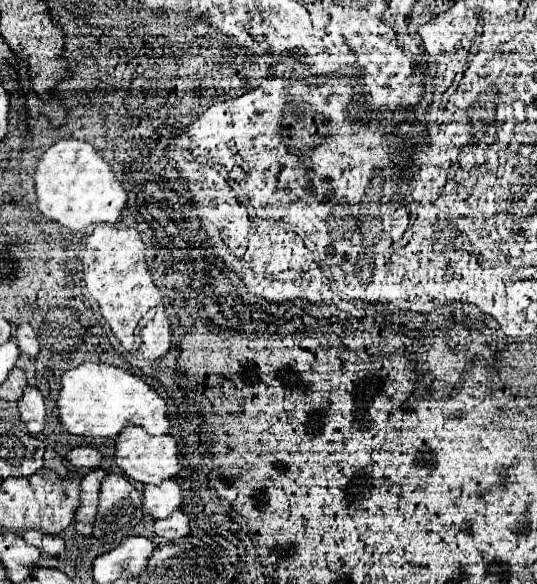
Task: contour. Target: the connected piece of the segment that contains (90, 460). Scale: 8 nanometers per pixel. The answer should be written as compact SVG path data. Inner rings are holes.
M72 448L66 452L66 460L72 468L96 468L102 462L102 454L96 448Z

